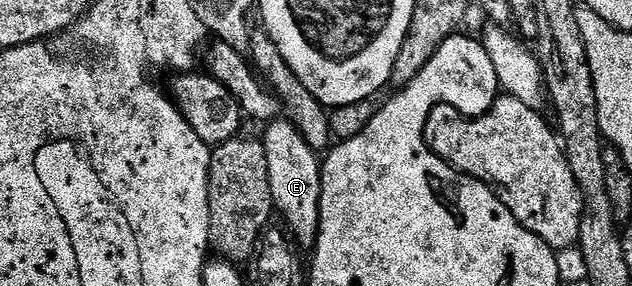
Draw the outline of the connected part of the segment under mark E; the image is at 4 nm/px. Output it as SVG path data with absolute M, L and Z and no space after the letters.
M275 118L270 121L267 133L261 136L263 149L265 150L265 162L267 163L267 177L269 178L269 190L271 202L276 213L283 215L282 223L286 231L290 233L301 247L307 250L314 249L315 240L319 237L319 211L321 210L321 190L323 189L323 170L320 157L315 157L316 150L307 142L302 132L290 119Z

